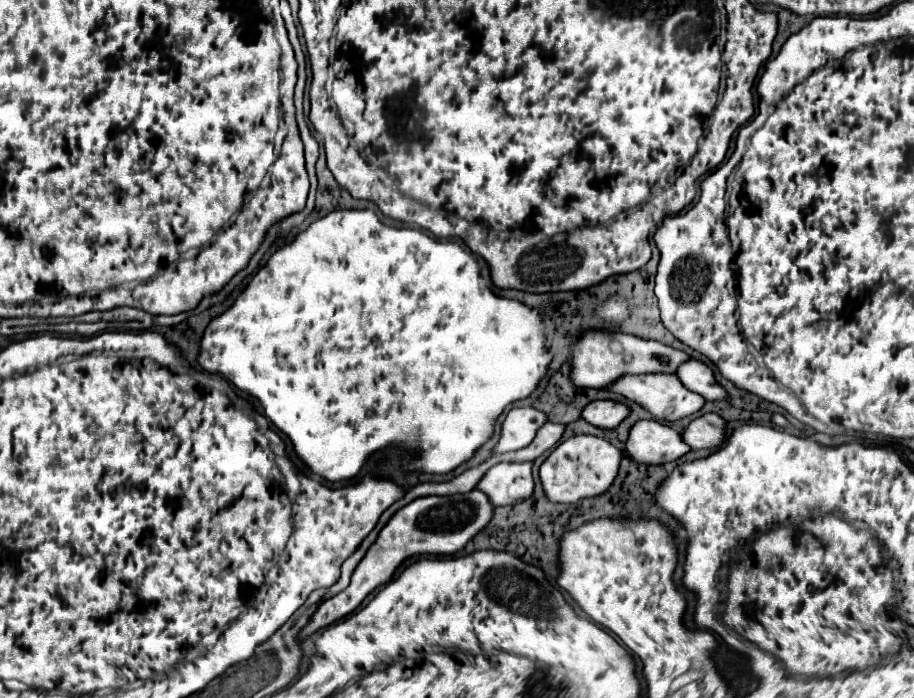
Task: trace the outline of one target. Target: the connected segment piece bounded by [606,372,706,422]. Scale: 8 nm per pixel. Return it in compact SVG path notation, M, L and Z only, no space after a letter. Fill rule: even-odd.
M648 372L648 374L620 376L610 386L606 386L606 390L624 396L630 402L636 402L638 406L642 406L644 410L648 410L654 418L668 420L668 422L692 416L706 402L702 396L696 396L694 392L688 392L688 388L684 388L684 384L680 384L680 380L674 374L666 374L666 372Z

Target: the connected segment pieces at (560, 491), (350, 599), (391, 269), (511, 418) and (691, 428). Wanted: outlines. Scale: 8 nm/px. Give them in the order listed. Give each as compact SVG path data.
M572 436L562 444L558 444L538 470L544 496L550 502L560 502L560 504L572 504L584 498L600 496L614 482L618 474L620 458L622 458L622 452L614 448L610 442L606 442L604 438Z
M476 490L466 492L466 494L454 494L454 496L424 496L424 498L416 498L410 504L406 504L404 508L400 508L388 520L388 524L380 530L376 542L368 548L366 556L356 566L348 588L342 590L340 594L324 600L316 608L316 612L310 616L308 624L298 634L300 642L306 636L310 636L312 632L316 632L324 626L330 626L330 624L342 620L344 616L352 614L374 588L378 588L380 584L384 584L392 578L394 570L406 558L418 556L418 554L452 556L452 554L460 552L468 540L472 540L482 528L488 526L488 522L492 518L492 510L494 510L494 506L488 504L488 498Z
M334 210L328 216L312 222L308 230L296 236L292 244L286 244L278 250L264 268L256 272L246 290L236 298L230 310L222 316L214 318L200 344L200 366L208 372L218 372L226 376L234 386L258 398L264 406L266 416L290 438L296 454L322 478L330 482L350 480L354 478L368 458L374 452L380 452L388 446L402 446L406 450L420 448L420 458L406 454L404 470L422 470L428 474L446 474L466 462L490 436L492 424L502 414L502 410L516 402L528 398L550 364L552 356L548 354L546 336L542 332L542 318L536 310L520 304L518 300L508 300L496 296L480 276L478 262L466 250L462 250L452 240L436 240L428 234L414 228L396 228L386 226L378 220L372 210Z
M530 406L512 408L502 422L500 440L496 442L492 452L504 454L528 446L544 422L546 422L546 414L536 408Z
M708 412L708 414L702 414L702 416L694 418L684 428L684 432L680 436L690 448L710 448L710 450L714 450L724 442L726 422L718 414Z

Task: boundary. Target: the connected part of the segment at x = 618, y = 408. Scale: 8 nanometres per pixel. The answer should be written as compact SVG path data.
M596 400L596 402L590 402L582 410L582 418L592 426L612 430L628 416L628 412L630 410L620 402L612 402L612 400L602 400L600 402L600 400Z

